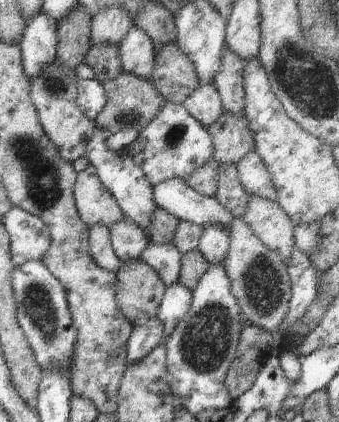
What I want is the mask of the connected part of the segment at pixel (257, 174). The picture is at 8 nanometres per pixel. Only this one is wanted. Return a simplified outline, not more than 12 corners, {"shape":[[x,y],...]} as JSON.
{"shape":[[256,151],[237,175],[246,194],[277,201],[272,177]]}

